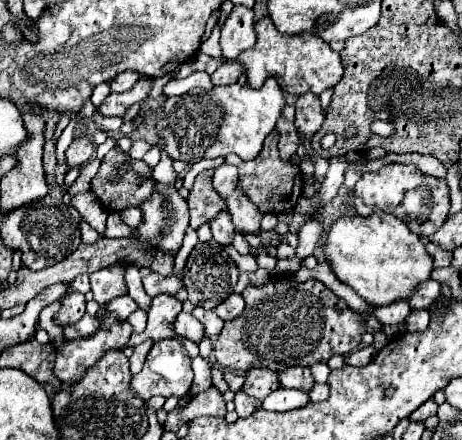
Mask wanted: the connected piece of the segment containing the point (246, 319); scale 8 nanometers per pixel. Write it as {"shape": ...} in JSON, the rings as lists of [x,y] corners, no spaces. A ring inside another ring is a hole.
{"shape":[[[273,276],[261,288],[249,284],[243,298],[243,314],[225,322],[217,344],[213,344],[215,362],[233,372],[247,372],[251,368],[279,372],[279,368],[327,362],[335,354],[355,352],[361,344],[361,336],[369,330],[363,316],[353,312],[345,300],[337,298],[317,280],[297,284],[287,282],[283,276]],[[303,312],[307,312],[307,316],[303,316]]]}

